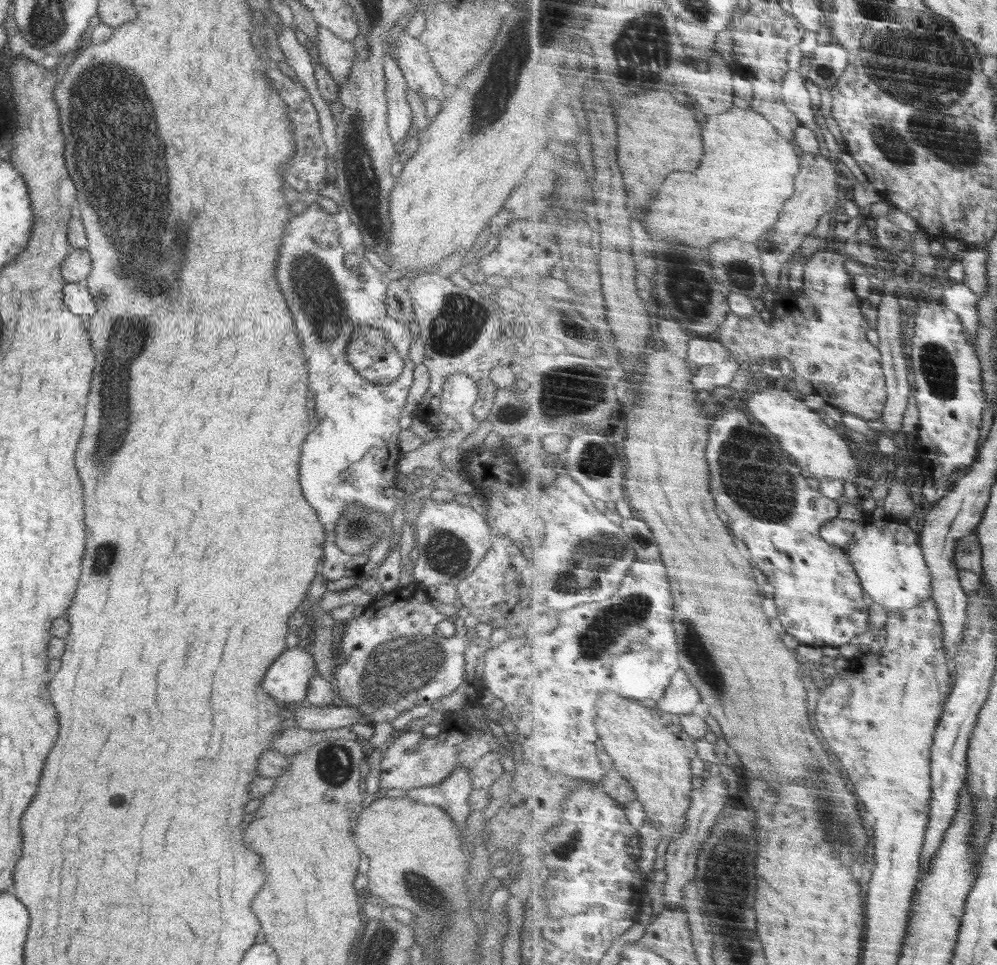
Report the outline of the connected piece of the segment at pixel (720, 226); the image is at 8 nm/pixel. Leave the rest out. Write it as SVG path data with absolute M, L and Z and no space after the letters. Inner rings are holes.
M734 108L720 116L710 116L710 122L704 130L708 158L704 158L704 166L696 172L682 172L668 178L660 198L652 204L652 214L648 214L646 226L650 232L658 236L676 236L690 246L710 246L718 240L726 238L744 238L746 242L758 242L764 234L768 234L782 216L784 204L796 192L796 176L800 174L800 156L793 140L778 134L775 124L764 114L756 110Z

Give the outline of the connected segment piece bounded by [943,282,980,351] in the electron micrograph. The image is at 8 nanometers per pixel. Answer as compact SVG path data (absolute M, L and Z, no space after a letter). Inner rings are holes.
M963 282L952 283L950 288L943 292L945 304L948 304L950 308L960 314L960 318L964 322L964 328L968 332L968 338L970 338L970 342L974 342L974 346L976 346L978 351L978 330L980 330L978 294Z

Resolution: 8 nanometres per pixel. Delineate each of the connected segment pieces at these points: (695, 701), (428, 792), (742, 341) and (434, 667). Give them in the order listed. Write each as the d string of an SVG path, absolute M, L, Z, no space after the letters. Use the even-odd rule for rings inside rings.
M682 668L672 678L666 696L658 701L658 707L670 714L687 715L703 701L702 693L694 686L689 674Z
M456 763L456 769L434 786L422 786L410 788L406 796L428 805L438 806L450 817L456 820L456 825L466 824L471 808L468 805L468 797L472 790L472 775L468 767L462 763Z
M826 249L818 251L805 265L804 290L778 298L771 311L773 315L771 322L766 322L762 318L761 310L750 318L730 313L715 338L730 347L732 358L728 358L726 364L702 368L692 384L705 395L718 386L728 386L732 383L744 365L762 365L766 359L780 361L780 358L784 357L793 364L799 376L813 383L815 393L820 394L826 403L843 412L848 411L868 420L882 419L889 399L887 375L883 367L883 351L868 340L870 324L862 312L862 300L854 290L854 280L849 270L846 270L846 259L845 251L829 252Z
M412 583L403 588L397 587L391 593L374 598L366 608L347 623L348 628L336 637L342 640L343 651L348 655L344 664L336 665L335 701L333 706L352 705L364 713L366 724L374 726L377 722L391 721L411 706L429 704L432 706L442 696L448 696L465 680L464 650L468 648L471 631L464 625L464 613L449 617L435 607L427 588ZM442 620L454 623L453 636L436 635L436 626Z

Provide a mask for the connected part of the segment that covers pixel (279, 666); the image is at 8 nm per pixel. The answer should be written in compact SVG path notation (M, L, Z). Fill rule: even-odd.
M287 648L266 670L262 687L280 704L302 702L316 670L316 661L308 649Z

